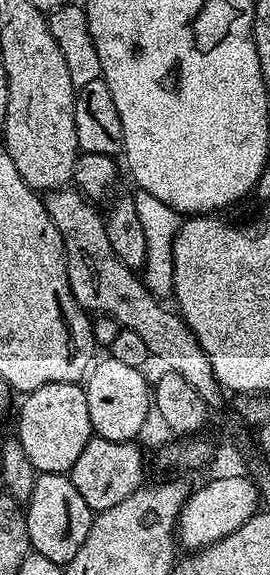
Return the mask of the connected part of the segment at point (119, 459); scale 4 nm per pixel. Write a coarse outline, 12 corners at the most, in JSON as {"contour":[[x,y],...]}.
{"contour":[[93,436],[72,483],[93,512],[145,485],[135,441]]}

